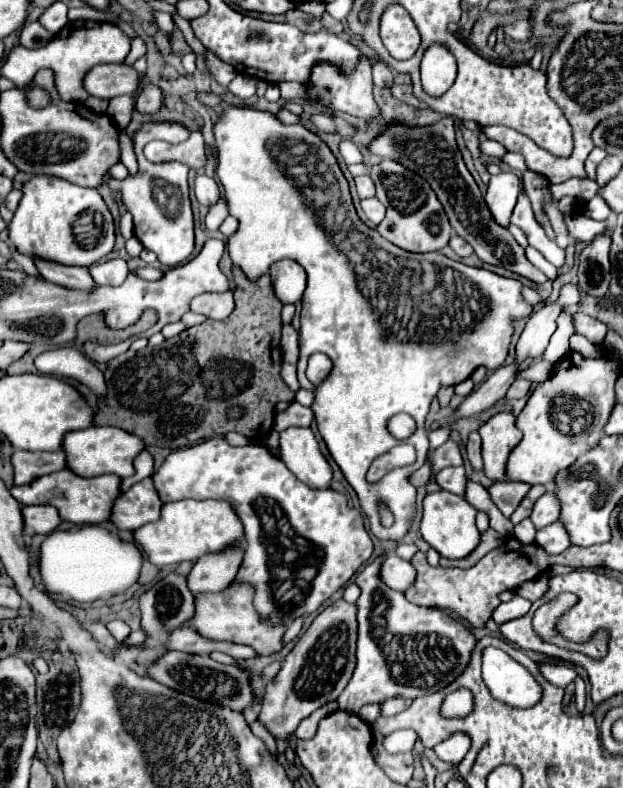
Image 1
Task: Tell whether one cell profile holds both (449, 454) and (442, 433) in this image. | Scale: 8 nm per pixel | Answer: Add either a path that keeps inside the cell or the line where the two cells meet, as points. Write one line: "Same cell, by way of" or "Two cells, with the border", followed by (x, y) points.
Two cells, with the border (429, 452), (435, 451), (437, 448), (440, 448), (443, 444), (445, 444), (445, 442), (448, 442), (448, 440)

